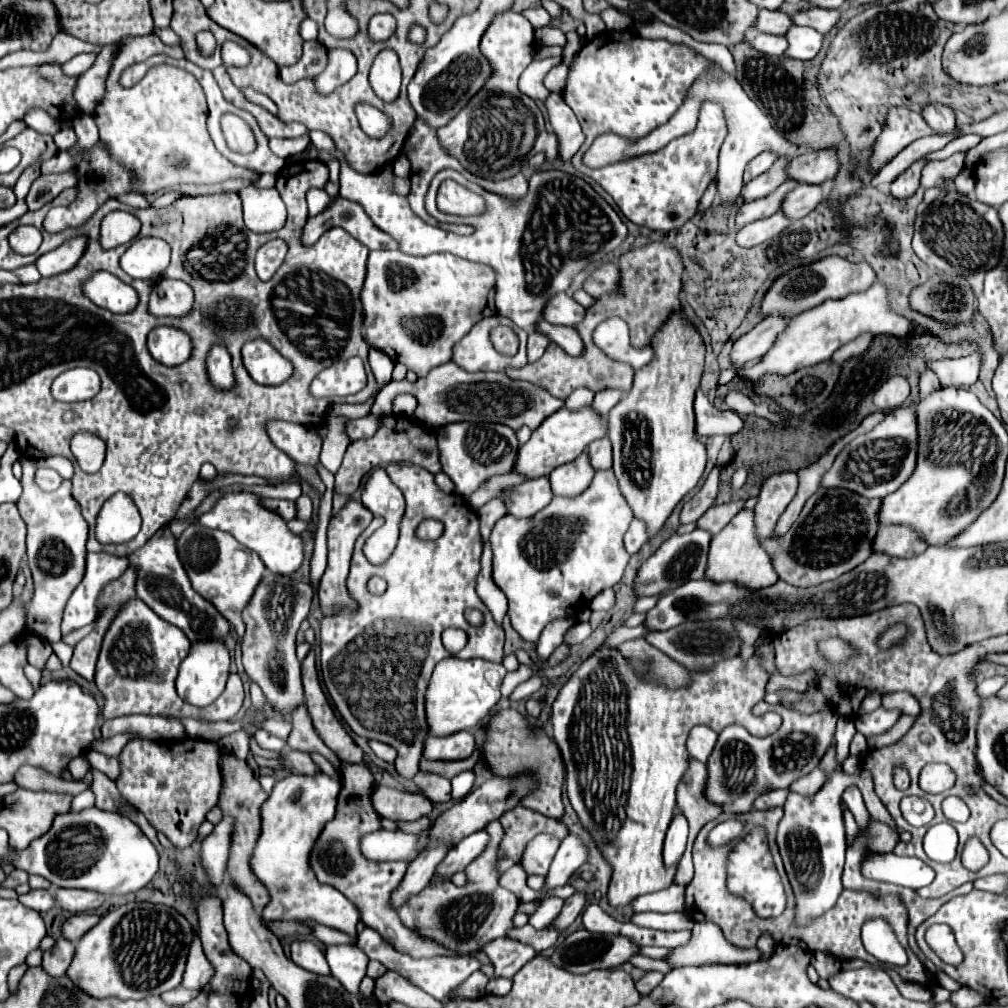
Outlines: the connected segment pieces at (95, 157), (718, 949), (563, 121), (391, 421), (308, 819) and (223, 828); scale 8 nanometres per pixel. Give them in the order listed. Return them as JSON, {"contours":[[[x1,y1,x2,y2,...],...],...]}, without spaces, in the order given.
{"contours":[[[97,144,89,152,81,154,79,158,73,158,67,152,57,152,53,158,49,158,41,164,41,174,55,174,55,172,67,172,67,170,71,170,77,176,79,194,77,194,77,200,73,204,49,210,49,214,43,222,45,230,49,230,49,232,61,232,67,226,81,226,87,218,91,218,91,214,107,198,117,198,123,192,131,192,131,174,129,174,129,170,125,166,117,164,101,144]],[[697,922,691,930,691,942,687,946,671,950,665,958,665,962,671,968,703,964,745,964,757,960,759,960,757,948,743,950,729,944,719,926,711,922]],[[549,94,545,100,545,108,549,114,549,122,559,140,559,158,571,160,571,156,581,148,585,136,581,132,579,120,573,110,563,102,561,94]],[[385,416,381,420,381,426,377,430,377,434,373,438,367,440,355,440,349,444,343,464,339,468,339,472,335,474,335,490,339,494,353,494,359,484,361,478,371,472,373,468,385,466,385,464,393,464,393,462,411,462,417,466,423,466,427,470,431,470,433,474,441,472,441,464,439,464,439,452,437,452,437,440,433,436,433,432,425,426,415,424,413,420,405,418,405,416]],[[327,774,319,776,293,776,281,778,269,800,261,806,261,834,251,856,253,874,267,886,271,902,263,910,263,918,271,920,313,920,317,924,335,928,349,936,355,934,355,924,359,920,359,910,333,886,321,884,315,874,311,874,309,856,315,838,319,838,323,826,333,818,339,782]],[[223,818,215,826,215,830,203,840,203,848,201,848,203,866,207,868,209,880,215,886,219,886,223,882,223,878,225,878,231,830,233,830,233,818]]]}

